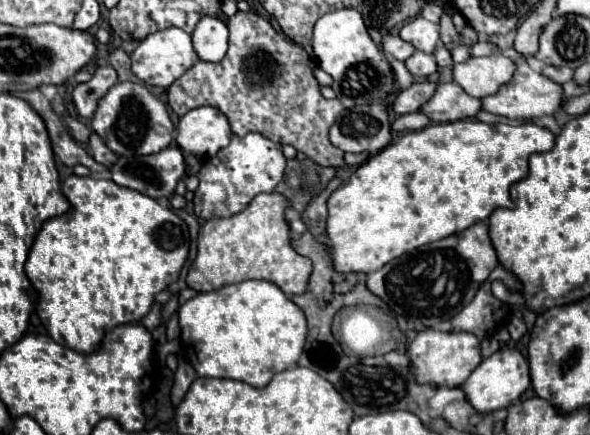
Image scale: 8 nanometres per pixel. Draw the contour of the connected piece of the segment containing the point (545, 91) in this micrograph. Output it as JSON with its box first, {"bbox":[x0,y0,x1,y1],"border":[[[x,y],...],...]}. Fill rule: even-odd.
{"bbox":[482,63,564,121],"border":[[[524,63],[524,65],[516,65],[516,73],[514,73],[512,81],[502,85],[502,89],[496,95],[490,95],[490,97],[482,99],[482,109],[488,111],[488,113],[504,115],[508,119],[530,121],[530,119],[536,119],[536,117],[546,117],[546,115],[558,113],[562,109],[562,101],[564,101],[562,85],[556,85],[554,81],[548,81],[548,77],[532,71],[528,67],[528,63]]]}

